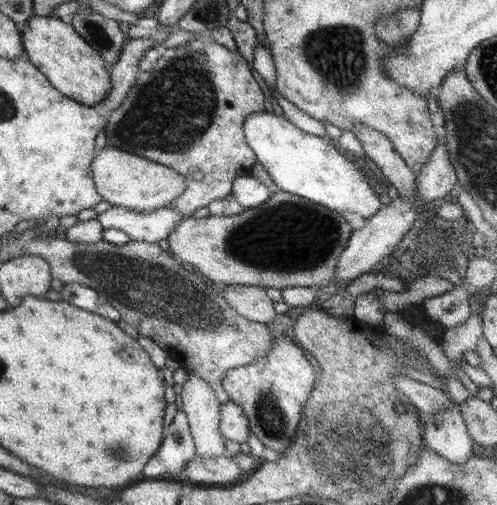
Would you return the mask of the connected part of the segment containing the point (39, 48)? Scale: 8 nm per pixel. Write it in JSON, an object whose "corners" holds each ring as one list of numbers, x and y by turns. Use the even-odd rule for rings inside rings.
{"corners":[[34,16,21,27,22,47,29,61,48,78,62,95,85,106,94,107,110,92,109,66,74,26,54,16]]}

